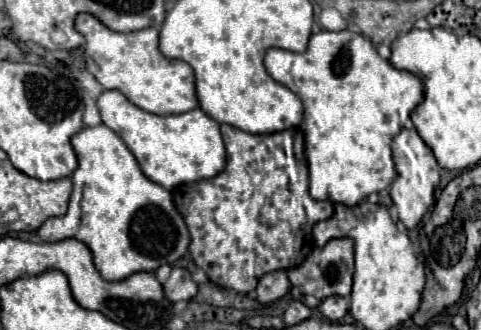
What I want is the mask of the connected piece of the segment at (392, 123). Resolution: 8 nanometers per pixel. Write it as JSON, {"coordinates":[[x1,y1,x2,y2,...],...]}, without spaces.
{"coordinates":[[320,30,310,36,306,52,282,52,270,48,264,56,268,74,290,88,304,104,304,132,306,132,306,158,310,170,310,194,316,200,330,200,342,204,358,204,372,192,388,188,396,176,392,162,392,138,410,120,410,112,424,100,424,84,406,70,396,70,384,60,374,44,352,30]]}

